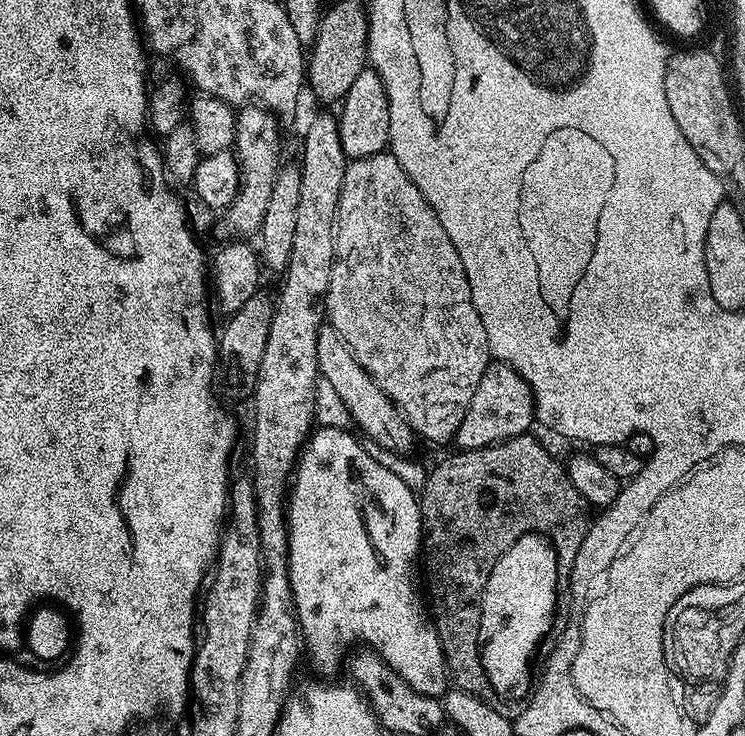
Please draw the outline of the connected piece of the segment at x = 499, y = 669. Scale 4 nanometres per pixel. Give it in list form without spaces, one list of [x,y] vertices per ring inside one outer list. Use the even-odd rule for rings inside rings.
[[[532,434],[515,436],[509,440],[504,440],[501,444],[491,444],[485,448],[470,448],[460,450],[449,460],[444,460],[433,472],[427,473],[424,487],[419,493],[420,501],[420,534],[422,537],[422,568],[428,571],[428,592],[432,595],[430,600],[430,616],[434,621],[434,627],[440,645],[444,661],[448,667],[448,675],[451,683],[472,696],[476,696],[486,706],[497,711],[498,714],[509,718],[515,718],[522,714],[530,706],[532,699],[528,697],[528,656],[536,639],[548,625],[549,612],[552,608],[553,590],[553,555],[552,549],[543,540],[538,540],[538,535],[548,535],[556,532],[556,536],[564,536],[564,528],[568,532],[576,532],[576,528],[588,528],[590,523],[590,506],[578,494],[578,490],[573,489],[573,483],[568,477],[567,467],[560,464],[532,437]],[[516,528],[526,528],[529,532],[522,534],[516,532]]]

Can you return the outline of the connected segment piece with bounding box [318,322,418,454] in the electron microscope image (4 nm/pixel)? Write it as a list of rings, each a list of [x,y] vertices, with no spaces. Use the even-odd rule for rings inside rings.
[[[325,322],[321,324],[318,330],[318,366],[320,367],[320,375],[323,383],[328,383],[330,387],[336,391],[338,399],[344,403],[346,411],[352,415],[352,420],[377,444],[380,448],[385,448],[388,452],[396,452],[392,454],[408,454],[412,448],[412,443],[418,440],[415,432],[412,431],[412,427],[408,425],[408,419],[400,412],[400,409],[396,407],[394,401],[386,395],[383,390],[370,378],[366,369],[358,363],[354,358],[354,354],[344,344],[344,340],[338,334],[338,330],[334,330],[331,324]]]

